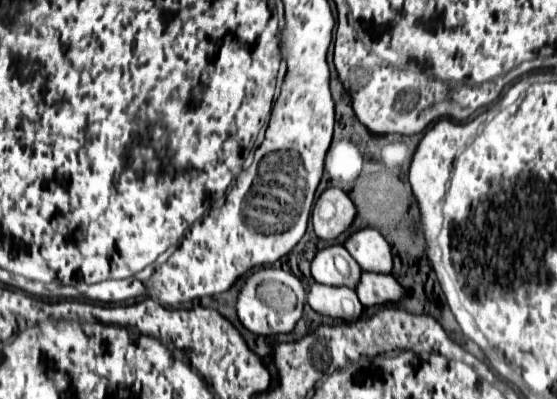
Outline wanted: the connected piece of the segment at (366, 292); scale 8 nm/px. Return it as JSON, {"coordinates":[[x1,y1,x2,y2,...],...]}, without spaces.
{"coordinates":[[364,272,362,278,360,278,360,284,356,288,356,294,358,294,360,302,366,308,370,308,370,306,382,306,382,304,400,302,404,298,406,290,390,274]]}

